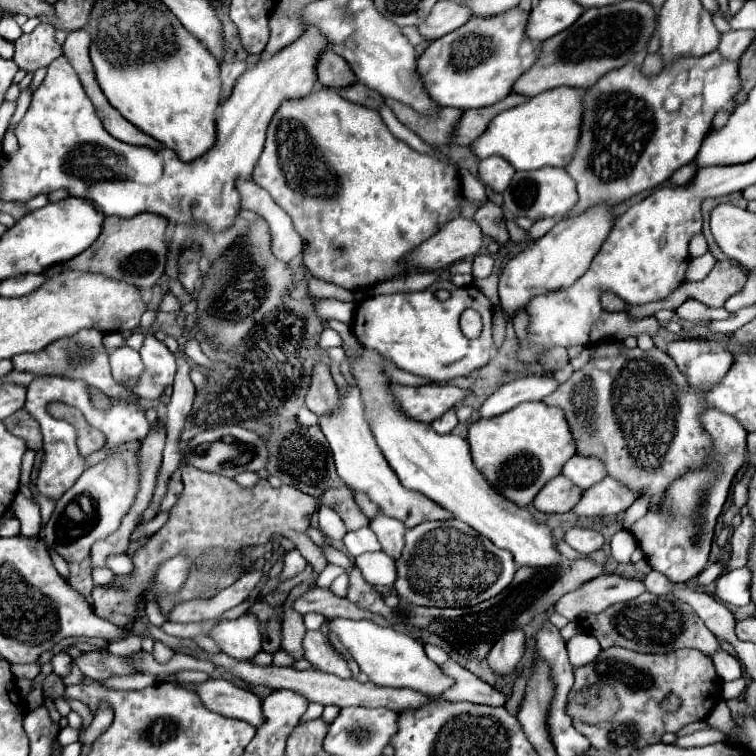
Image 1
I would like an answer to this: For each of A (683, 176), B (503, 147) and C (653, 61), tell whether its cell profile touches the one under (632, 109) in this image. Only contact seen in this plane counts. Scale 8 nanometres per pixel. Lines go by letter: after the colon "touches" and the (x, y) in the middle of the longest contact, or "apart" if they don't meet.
A: touches (679, 168)
B: touches (579, 129)
C: touches (650, 75)

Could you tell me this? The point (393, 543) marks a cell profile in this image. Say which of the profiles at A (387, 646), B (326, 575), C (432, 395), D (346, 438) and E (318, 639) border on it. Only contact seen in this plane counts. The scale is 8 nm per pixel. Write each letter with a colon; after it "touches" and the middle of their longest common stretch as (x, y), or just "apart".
A: apart
B: apart
C: apart
D: touches (393, 518)
E: apart

